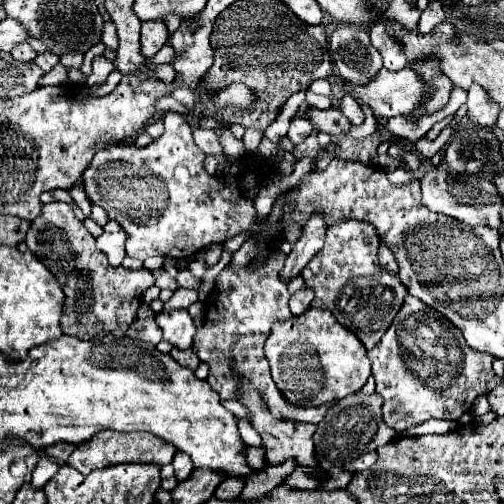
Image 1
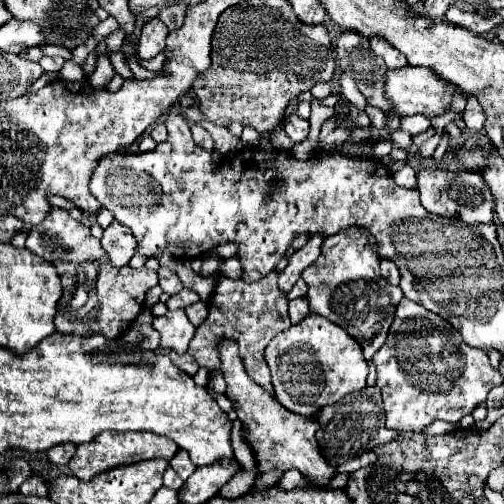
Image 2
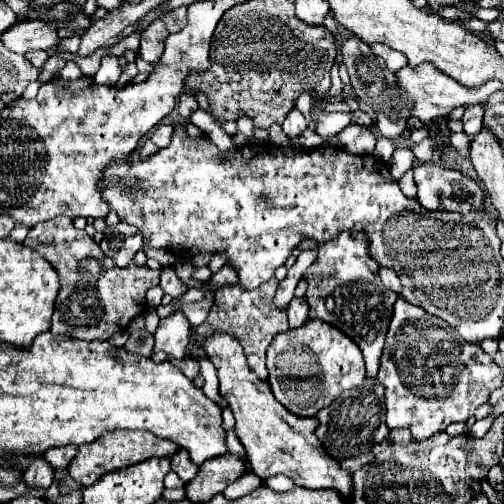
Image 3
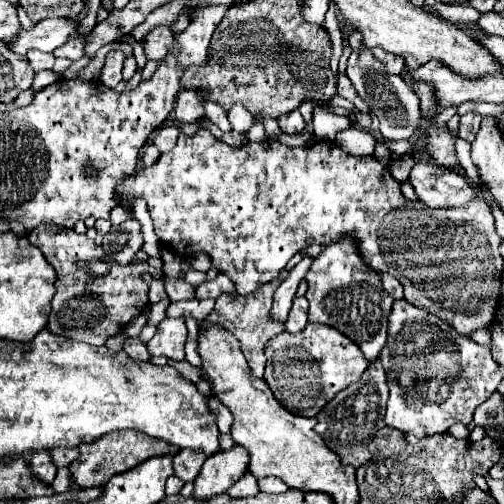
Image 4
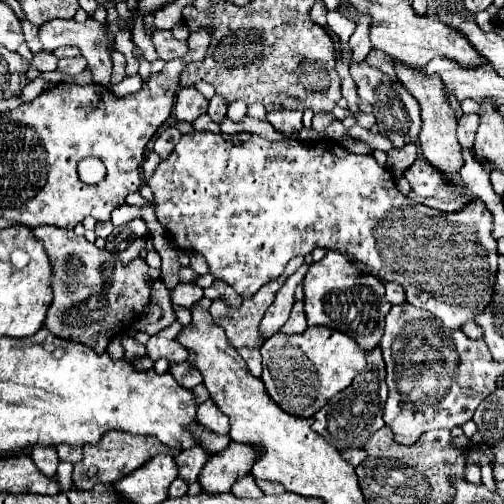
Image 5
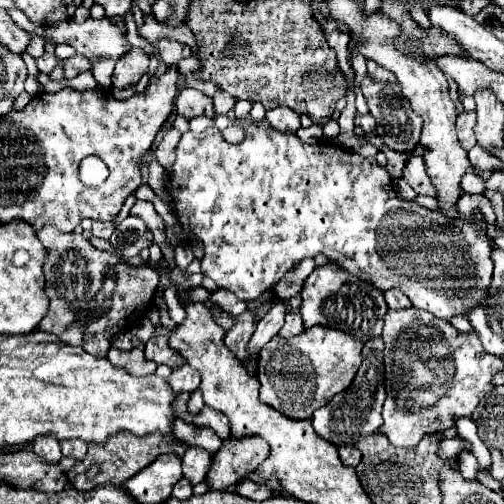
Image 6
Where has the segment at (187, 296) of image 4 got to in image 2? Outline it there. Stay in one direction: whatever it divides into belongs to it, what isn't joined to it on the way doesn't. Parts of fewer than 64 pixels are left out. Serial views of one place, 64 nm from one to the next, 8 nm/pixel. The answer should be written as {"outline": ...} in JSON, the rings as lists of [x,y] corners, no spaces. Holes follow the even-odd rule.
{"outline":[[[160,268],[160,286],[162,286],[162,290],[168,292],[170,296],[178,294],[178,292],[184,288],[182,282],[180,282],[180,278],[178,278],[172,270],[168,270],[168,268]]]}

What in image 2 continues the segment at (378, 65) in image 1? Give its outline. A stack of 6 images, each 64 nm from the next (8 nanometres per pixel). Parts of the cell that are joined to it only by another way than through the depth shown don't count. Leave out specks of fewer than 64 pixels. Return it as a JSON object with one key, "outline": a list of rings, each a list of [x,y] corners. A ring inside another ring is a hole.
{"outline":[[[344,32],[340,38],[338,38],[338,46],[336,46],[336,54],[338,54],[338,64],[340,64],[340,70],[346,72],[348,76],[354,78],[358,90],[364,94],[366,102],[370,106],[376,106],[380,108],[384,114],[386,114],[386,128],[388,132],[396,132],[400,128],[400,116],[396,116],[396,112],[392,112],[392,108],[388,108],[388,100],[384,100],[384,76],[388,72],[386,64],[382,58],[378,58],[372,50],[370,50],[370,44],[368,44],[368,38],[360,36],[358,32]]]}

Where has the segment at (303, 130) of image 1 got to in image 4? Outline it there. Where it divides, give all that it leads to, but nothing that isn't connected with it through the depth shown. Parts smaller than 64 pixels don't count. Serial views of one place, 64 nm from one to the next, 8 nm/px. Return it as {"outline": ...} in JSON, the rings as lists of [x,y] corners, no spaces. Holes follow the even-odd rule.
{"outline":[[[294,110],[294,112],[290,112],[288,116],[280,116],[278,126],[280,126],[280,130],[286,132],[286,134],[300,134],[300,132],[304,130],[306,122],[304,122],[302,114],[300,114],[298,110]]]}

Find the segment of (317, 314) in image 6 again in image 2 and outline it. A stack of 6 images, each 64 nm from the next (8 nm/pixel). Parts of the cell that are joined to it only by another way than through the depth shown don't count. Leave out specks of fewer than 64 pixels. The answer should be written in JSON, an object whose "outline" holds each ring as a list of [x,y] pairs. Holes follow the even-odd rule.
{"outline":[[[350,226],[334,236],[328,236],[322,242],[322,254],[302,272],[302,278],[308,284],[306,296],[310,302],[310,312],[332,320],[362,346],[364,358],[368,360],[368,386],[374,386],[376,366],[372,364],[372,356],[386,342],[396,304],[402,300],[402,290],[384,280],[378,284],[378,254],[370,232]]]}

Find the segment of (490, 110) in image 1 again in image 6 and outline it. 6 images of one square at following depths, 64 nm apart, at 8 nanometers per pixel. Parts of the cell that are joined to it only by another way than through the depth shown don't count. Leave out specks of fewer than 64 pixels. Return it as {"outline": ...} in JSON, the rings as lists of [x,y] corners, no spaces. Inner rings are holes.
{"outline":[[[460,112],[456,118],[456,132],[464,150],[470,150],[476,144],[474,124],[476,124],[476,112]]]}

